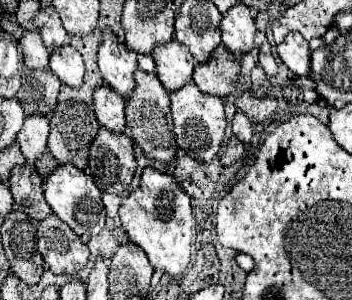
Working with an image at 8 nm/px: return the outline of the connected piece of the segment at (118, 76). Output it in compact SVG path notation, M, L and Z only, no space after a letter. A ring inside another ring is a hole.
M104 33L104 41L98 49L98 67L104 77L104 83L120 93L124 99L132 95L132 89L136 87L134 83L134 71L138 69L136 65L136 53L128 51L122 43L118 43L116 35Z

